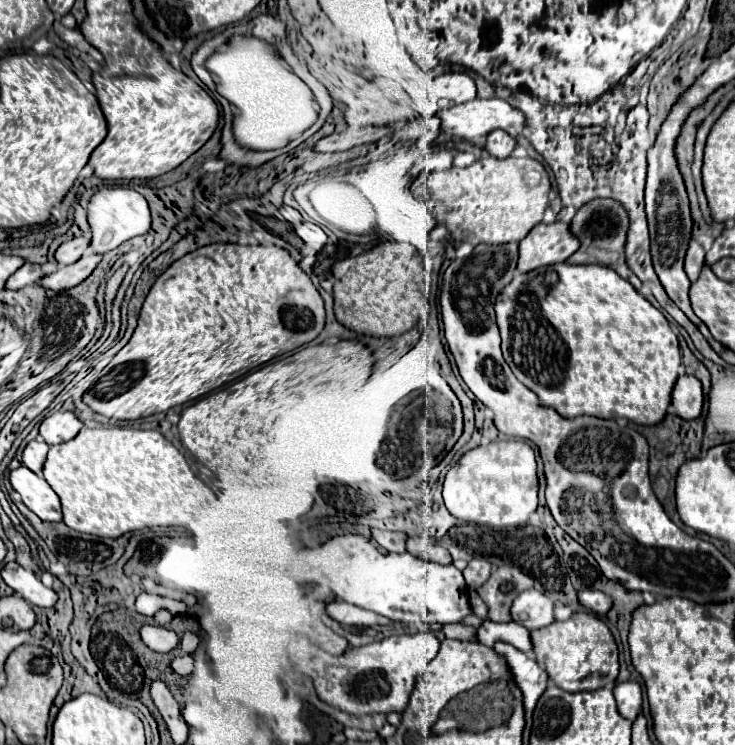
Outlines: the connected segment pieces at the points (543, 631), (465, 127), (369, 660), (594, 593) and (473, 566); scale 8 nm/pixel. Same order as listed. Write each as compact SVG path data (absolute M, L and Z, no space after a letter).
M574 612L574 616L568 622L554 622L546 628L538 628L532 630L532 644L534 644L534 654L538 658L540 664L544 664L548 676L552 678L552 682L566 690L566 692L590 692L590 690L598 690L604 686L612 686L616 682L618 676L618 646L614 642L614 636L610 634L608 626L598 620L598 616L590 614L590 612Z
M476 98L472 102L466 102L466 104L438 112L438 118L442 118L442 132L444 134L452 134L452 136L466 138L466 140L486 136L488 132L492 132L496 128L506 130L514 138L526 136L526 130L528 130L526 128L526 116L518 108L512 108L506 100L498 100L498 98L492 98L492 100Z
M432 630L404 636L388 636L366 646L350 648L342 656L326 654L318 646L310 644L306 636L298 636L298 640L288 644L290 658L300 672L312 678L318 696L324 702L350 714L404 712L418 674L438 654L438 650L440 640Z
M590 588L578 592L578 602L584 608L588 608L588 610L600 614L600 616L606 616L606 612L612 608L612 598L610 596L606 596L604 592L598 592L598 590L590 590Z
M474 558L464 570L464 578L466 578L468 588L476 590L478 586L482 586L490 578L490 562L484 560L484 558L482 560Z

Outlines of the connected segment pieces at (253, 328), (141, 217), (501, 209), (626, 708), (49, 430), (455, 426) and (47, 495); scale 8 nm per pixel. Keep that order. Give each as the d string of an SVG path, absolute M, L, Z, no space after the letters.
M210 244L176 260L154 282L130 342L82 400L112 420L166 412L312 342L322 328L322 296L284 248Z
M102 188L88 202L88 224L92 230L90 250L94 254L106 254L122 242L150 230L150 208L148 202L130 188Z
M480 158L466 168L430 172L426 206L444 224L456 242L498 245L520 242L538 222L548 206L550 178L546 168L532 158Z
M634 680L624 682L624 684L616 684L614 696L618 702L618 712L626 720L634 722L634 716L638 716L638 712L642 712L642 690L640 690L640 686Z
M54 412L46 416L40 424L40 436L46 444L62 444L72 440L82 428L82 422L76 418L74 412Z
M452 408L452 446L462 434L462 408Z
M20 466L10 472L10 484L22 496L22 502L38 518L42 518L46 522L60 522L62 520L60 500L44 478L36 476L26 466Z

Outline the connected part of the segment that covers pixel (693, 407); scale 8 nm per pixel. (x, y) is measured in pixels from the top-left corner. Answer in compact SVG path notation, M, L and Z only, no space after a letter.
M682 374L676 380L670 404L676 410L676 416L680 416L682 420L698 418L702 414L702 404L704 404L700 380L696 376Z

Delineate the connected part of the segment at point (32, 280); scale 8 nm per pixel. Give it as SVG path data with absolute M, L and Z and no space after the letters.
M24 264L24 268L18 268L18 272L14 272L14 276L10 276L10 280L6 280L6 290L18 290L30 284L36 284L42 278L42 270L38 264Z

